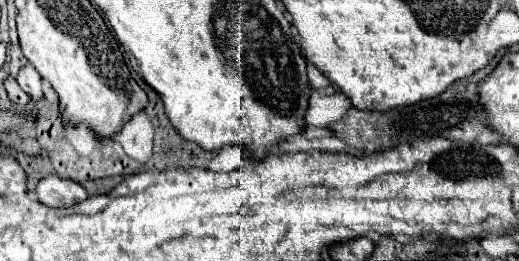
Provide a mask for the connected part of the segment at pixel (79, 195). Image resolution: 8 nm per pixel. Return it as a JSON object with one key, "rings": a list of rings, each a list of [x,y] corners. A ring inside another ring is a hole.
{"rings":[[[45,176],[39,184],[37,184],[37,198],[39,202],[53,206],[53,208],[67,208],[73,204],[79,204],[83,200],[87,200],[87,190],[67,178],[59,178],[59,176]]]}

